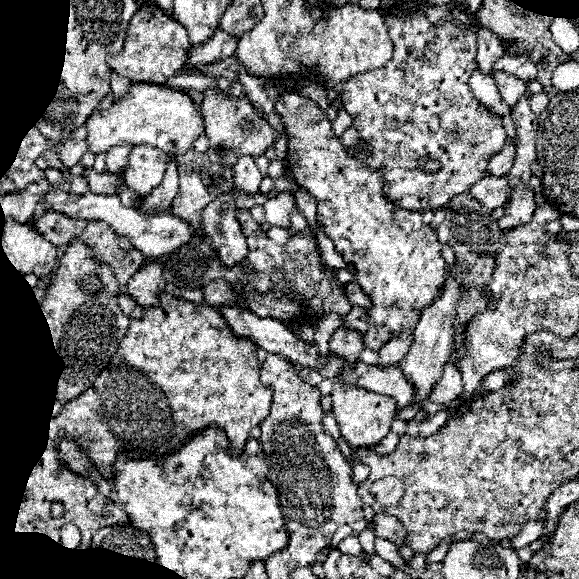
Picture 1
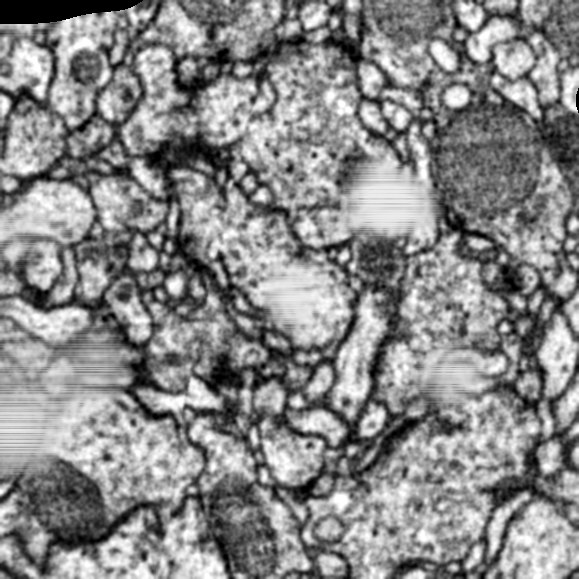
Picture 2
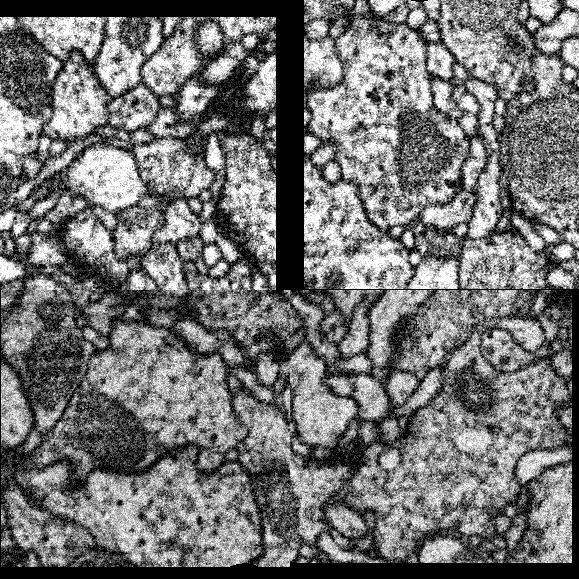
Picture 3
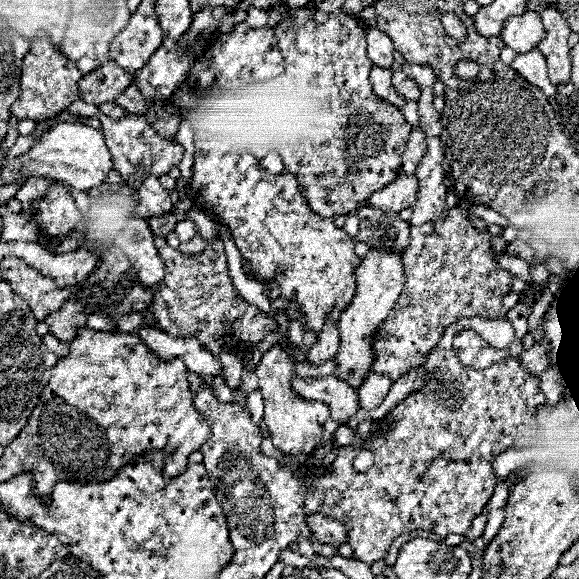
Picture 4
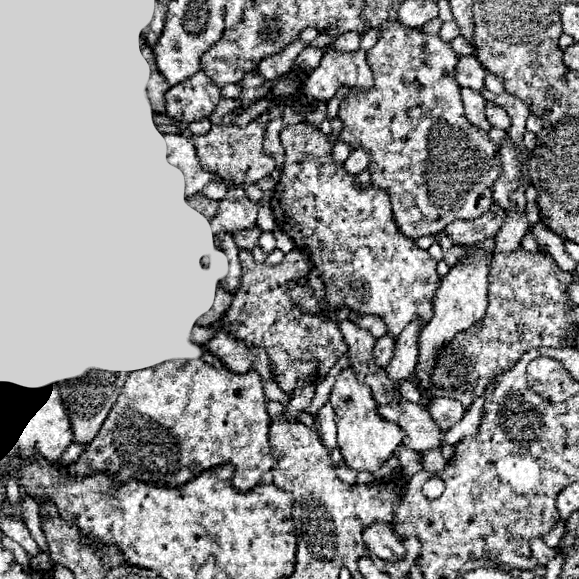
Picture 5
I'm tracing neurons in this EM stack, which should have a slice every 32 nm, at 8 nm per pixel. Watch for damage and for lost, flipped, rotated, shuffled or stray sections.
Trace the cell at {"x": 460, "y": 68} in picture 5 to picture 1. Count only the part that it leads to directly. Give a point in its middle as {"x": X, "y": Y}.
{"x": 490, "y": 49}

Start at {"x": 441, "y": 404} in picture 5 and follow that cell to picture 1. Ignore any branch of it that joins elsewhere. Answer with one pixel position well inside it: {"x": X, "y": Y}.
{"x": 449, "y": 388}

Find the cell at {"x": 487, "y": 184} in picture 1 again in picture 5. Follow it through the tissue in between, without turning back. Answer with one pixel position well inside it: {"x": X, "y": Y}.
{"x": 463, "y": 232}

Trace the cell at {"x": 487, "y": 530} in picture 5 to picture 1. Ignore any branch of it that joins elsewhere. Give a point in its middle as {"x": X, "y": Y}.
{"x": 491, "y": 468}

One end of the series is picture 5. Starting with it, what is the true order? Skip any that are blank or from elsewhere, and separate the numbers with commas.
5, 3, 4, 2, 1

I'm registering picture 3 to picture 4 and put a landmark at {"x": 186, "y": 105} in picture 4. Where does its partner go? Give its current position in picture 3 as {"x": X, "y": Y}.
{"x": 217, "y": 131}

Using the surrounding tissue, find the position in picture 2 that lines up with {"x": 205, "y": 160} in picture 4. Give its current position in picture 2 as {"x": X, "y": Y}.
{"x": 191, "y": 213}

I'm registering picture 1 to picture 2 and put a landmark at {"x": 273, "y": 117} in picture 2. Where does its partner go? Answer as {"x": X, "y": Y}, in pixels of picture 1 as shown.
{"x": 385, "y": 73}

